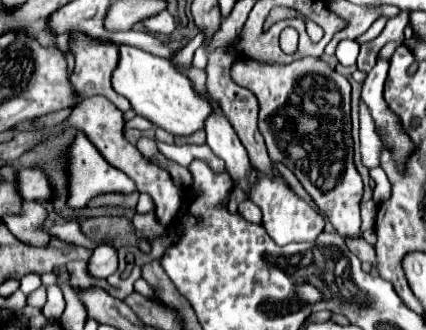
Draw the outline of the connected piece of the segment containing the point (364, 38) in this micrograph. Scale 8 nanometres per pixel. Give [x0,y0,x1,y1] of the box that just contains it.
[357,16,387,42]

